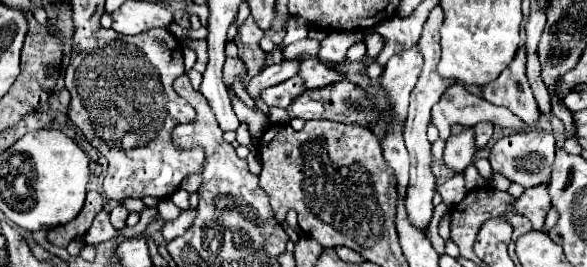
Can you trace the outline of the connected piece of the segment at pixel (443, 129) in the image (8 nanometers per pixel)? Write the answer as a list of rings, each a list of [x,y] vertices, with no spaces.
[[[454,83],[452,87],[448,87],[446,93],[442,93],[440,101],[432,109],[432,123],[440,131],[442,141],[450,137],[452,123],[472,127],[482,121],[488,121],[512,131],[526,129],[526,123],[522,123],[512,111],[498,105],[490,105],[486,99],[472,95],[460,83]]]

